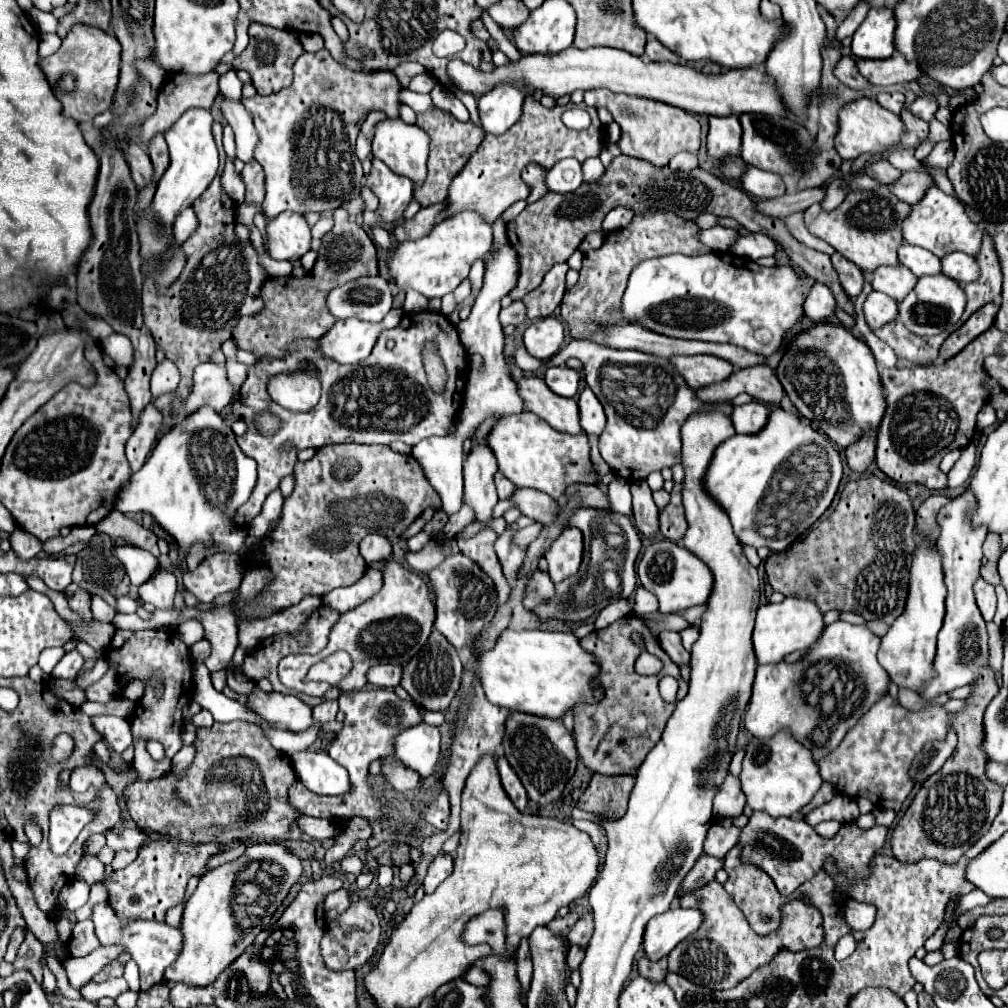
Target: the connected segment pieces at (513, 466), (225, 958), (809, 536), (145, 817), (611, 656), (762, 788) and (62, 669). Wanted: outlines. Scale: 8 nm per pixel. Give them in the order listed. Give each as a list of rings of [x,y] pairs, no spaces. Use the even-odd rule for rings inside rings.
[[[532,412],[500,418],[488,434],[486,442],[498,458],[500,472],[518,488],[534,488],[558,500],[564,494],[566,486],[588,482],[586,472],[590,466],[590,444],[586,434],[570,436],[558,432]]]
[[[236,860],[220,868],[214,868],[210,870],[210,874],[204,874],[200,878],[194,894],[184,904],[184,914],[180,922],[180,930],[184,934],[184,946],[176,962],[172,962],[166,968],[164,972],[166,980],[182,982],[186,986],[210,986],[212,982],[216,982],[222,970],[228,968],[254,942],[258,930],[256,928],[240,930],[232,916],[232,890],[236,878],[244,874],[244,866],[248,866],[248,862]]]
[[[866,476],[844,486],[836,510],[826,520],[820,520],[790,548],[770,554],[766,560],[766,574],[776,592],[814,600],[822,612],[854,612],[866,620],[882,620],[892,624],[902,614],[906,604],[910,580],[908,570],[914,556],[914,544],[914,508],[908,494],[888,480]]]
[[[214,722],[214,726],[210,728],[198,728],[194,744],[196,756],[184,776],[176,776],[176,772],[170,770],[162,778],[136,782],[124,790],[124,796],[128,798],[128,814],[136,822],[136,826],[190,844],[230,844],[234,840],[252,838],[282,840],[300,816],[292,810],[292,806],[288,806],[288,790],[292,788],[292,782],[298,782],[296,772],[292,770],[290,756],[272,748],[262,728],[248,722]]]
[[[624,616],[610,624],[604,630],[594,630],[586,638],[580,640],[582,648],[592,652],[596,660],[600,662],[600,676],[598,684],[606,690],[604,700],[596,704],[578,704],[574,712],[574,732],[576,732],[576,746],[578,754],[584,760],[584,764],[592,772],[600,774],[632,774],[632,770],[638,770],[638,766],[644,762],[646,754],[656,746],[656,742],[662,736],[662,730],[666,726],[666,720],[674,712],[676,704],[668,704],[662,700],[658,692],[658,682],[664,676],[674,676],[680,684],[678,688],[678,700],[682,700],[688,692],[688,684],[680,676],[680,668],[668,658],[668,654],[662,650],[660,642],[642,618],[638,616]],[[632,632],[640,632],[646,642],[646,650],[662,660],[662,670],[654,676],[640,676],[634,672],[634,662],[640,656],[640,648],[630,640]]]
[[[780,730],[776,738],[752,738],[746,746],[744,762],[742,762],[742,792],[752,810],[764,810],[770,816],[794,816],[804,808],[814,794],[822,786],[822,776],[818,772],[818,764],[812,758],[812,752],[788,734],[788,730]]]
[[[74,648],[74,650],[66,652],[66,654],[62,656],[62,660],[54,666],[52,676],[54,676],[54,678],[64,678],[64,680],[76,678],[76,674],[78,674],[80,668],[82,668],[82,664],[84,664],[84,658],[82,658],[82,654]]]

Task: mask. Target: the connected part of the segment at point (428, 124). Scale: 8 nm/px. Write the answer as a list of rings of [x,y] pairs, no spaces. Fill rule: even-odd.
[[[440,108],[420,114],[416,124],[430,136],[432,142],[430,142],[430,156],[428,156],[428,178],[422,188],[414,190],[414,198],[422,206],[432,206],[432,204],[444,202],[444,198],[448,198],[448,186],[450,186],[452,178],[464,168],[468,158],[478,150],[478,146],[486,134],[472,122],[460,122],[452,114],[440,110]]]

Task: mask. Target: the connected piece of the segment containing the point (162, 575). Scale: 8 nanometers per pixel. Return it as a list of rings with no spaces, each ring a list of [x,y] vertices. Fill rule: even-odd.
[[[158,570],[158,574],[148,580],[146,584],[142,584],[138,588],[140,592],[140,600],[142,602],[150,602],[156,608],[164,608],[168,610],[174,602],[174,594],[176,594],[176,578],[174,574],[170,574],[168,570]]]

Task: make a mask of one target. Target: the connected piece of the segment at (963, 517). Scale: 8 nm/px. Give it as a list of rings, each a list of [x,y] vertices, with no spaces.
[[[966,490],[960,496],[950,498],[948,504],[942,506],[936,516],[940,526],[940,536],[936,540],[936,546],[942,554],[944,584],[948,594],[946,594],[946,618],[938,634],[938,654],[934,662],[938,676],[924,686],[924,690],[920,692],[922,698],[934,698],[954,688],[972,684],[978,676],[978,670],[988,664],[986,622],[976,606],[974,590],[972,590],[972,586],[980,578],[982,544],[988,530],[984,530],[984,526],[972,526],[970,514],[974,508],[976,508],[976,498],[972,498],[972,492]]]

